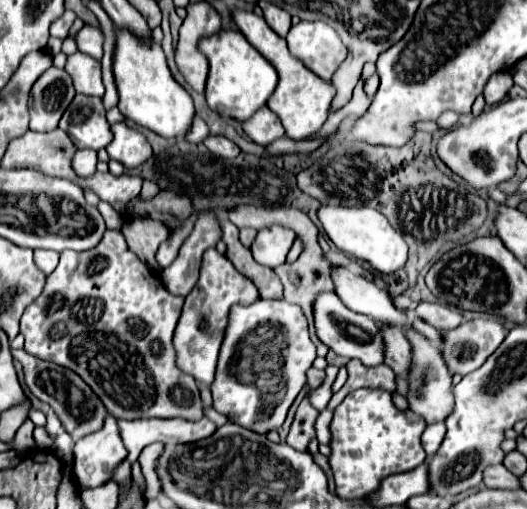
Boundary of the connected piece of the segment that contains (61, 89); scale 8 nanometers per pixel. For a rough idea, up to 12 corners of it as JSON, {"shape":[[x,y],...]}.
{"shape":[[65,69],[31,87],[29,129],[53,131],[75,97]]}

